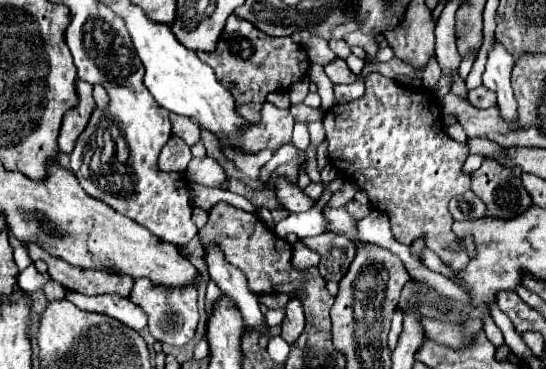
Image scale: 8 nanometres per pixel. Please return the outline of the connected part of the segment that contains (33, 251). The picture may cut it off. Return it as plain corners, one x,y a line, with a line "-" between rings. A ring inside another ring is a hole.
28,244
30,258
44,260
48,264
50,278
62,284
66,290
80,292
86,296
98,296
98,294
120,294
124,298
130,296
132,280
124,276
110,276
110,272
82,272
80,268
74,268
66,264
64,260
58,260
54,256
46,256
42,248

